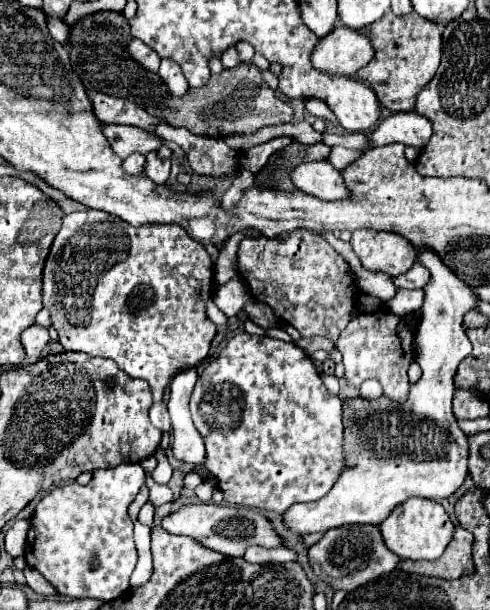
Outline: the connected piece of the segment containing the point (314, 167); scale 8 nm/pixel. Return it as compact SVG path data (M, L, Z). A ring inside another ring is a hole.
M326 160L322 162L300 162L290 166L292 184L308 194L322 200L342 200L348 198L342 174Z

